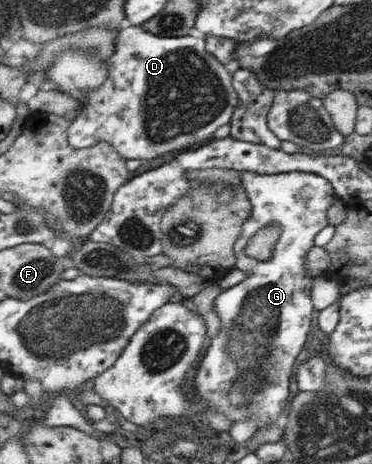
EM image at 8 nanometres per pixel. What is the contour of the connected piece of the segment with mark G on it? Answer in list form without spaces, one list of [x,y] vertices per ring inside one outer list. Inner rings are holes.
[[[240,171],[242,185],[252,205],[252,215],[245,221],[243,230],[233,246],[236,261],[234,268],[247,273],[247,278],[240,284],[220,292],[213,301],[213,308],[222,323],[222,329],[210,339],[205,356],[194,372],[193,389],[200,415],[206,416],[213,408],[223,411],[232,422],[253,418],[259,427],[283,421],[289,402],[289,381],[297,364],[303,359],[303,345],[311,330],[313,306],[311,285],[313,276],[305,268],[307,251],[314,246],[314,239],[319,231],[328,226],[326,217],[331,204],[339,197],[331,183],[322,175],[290,171],[287,173],[259,174],[253,171]],[[269,225],[281,225],[281,235],[273,247],[272,256],[266,261],[258,261],[245,253],[249,238],[257,230]]]

